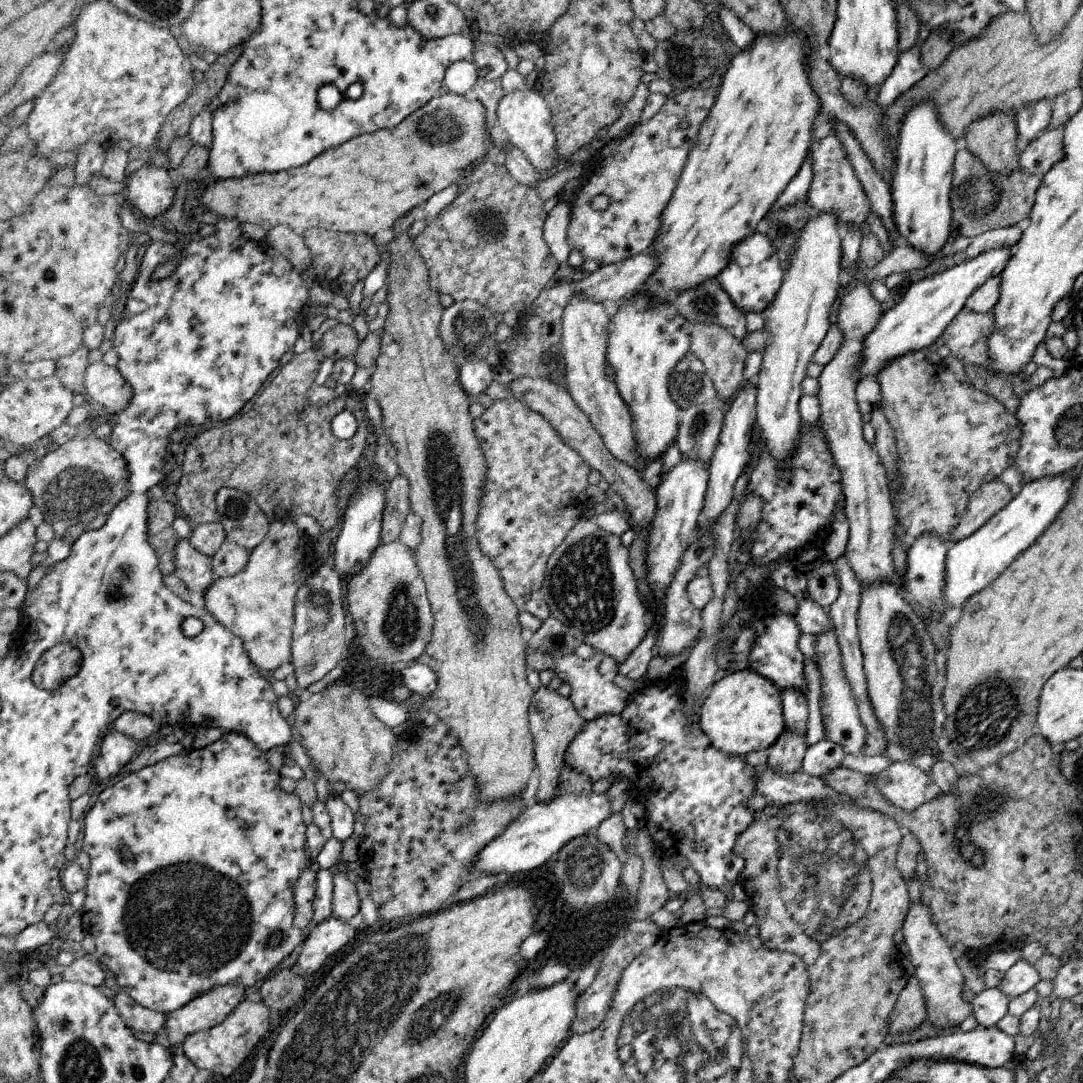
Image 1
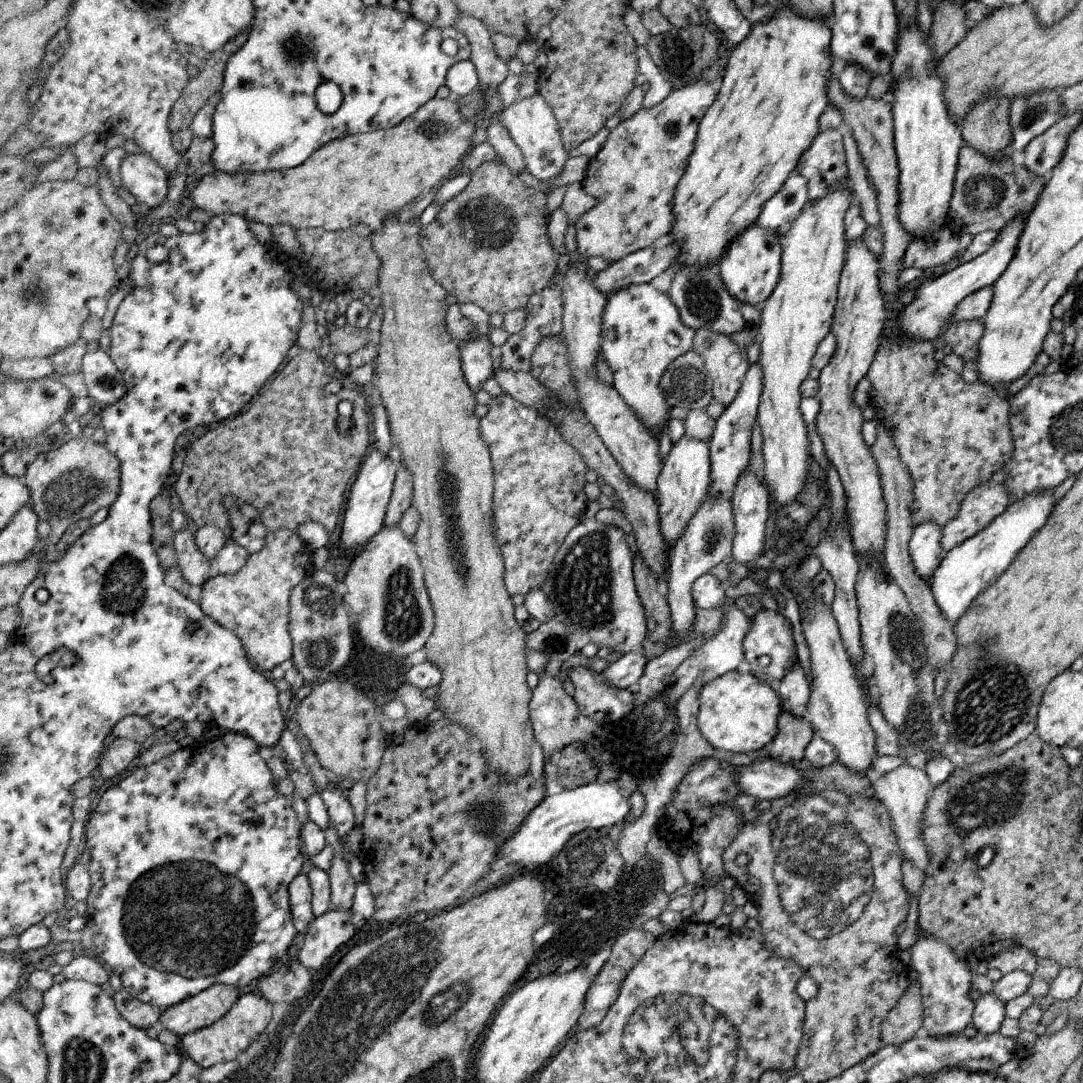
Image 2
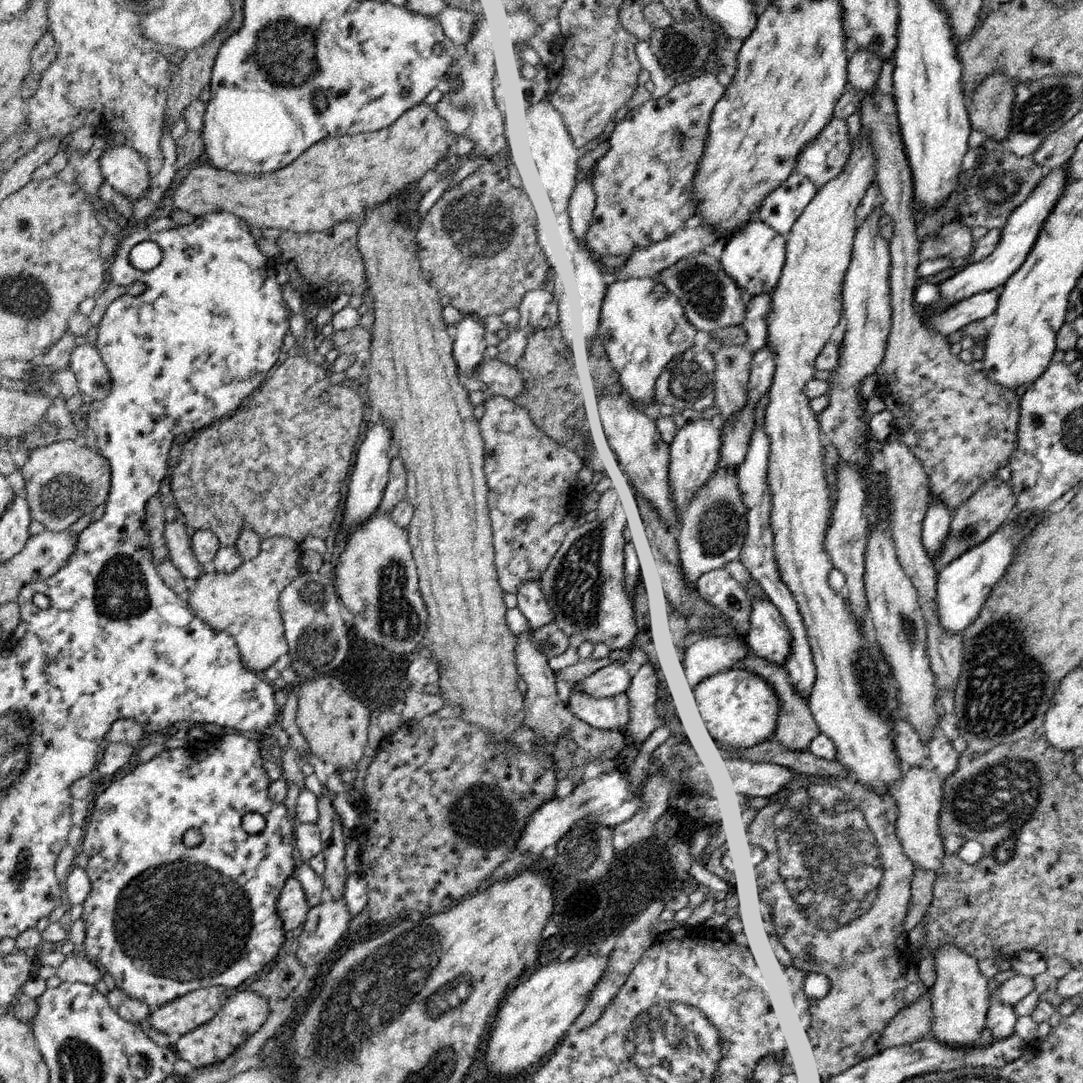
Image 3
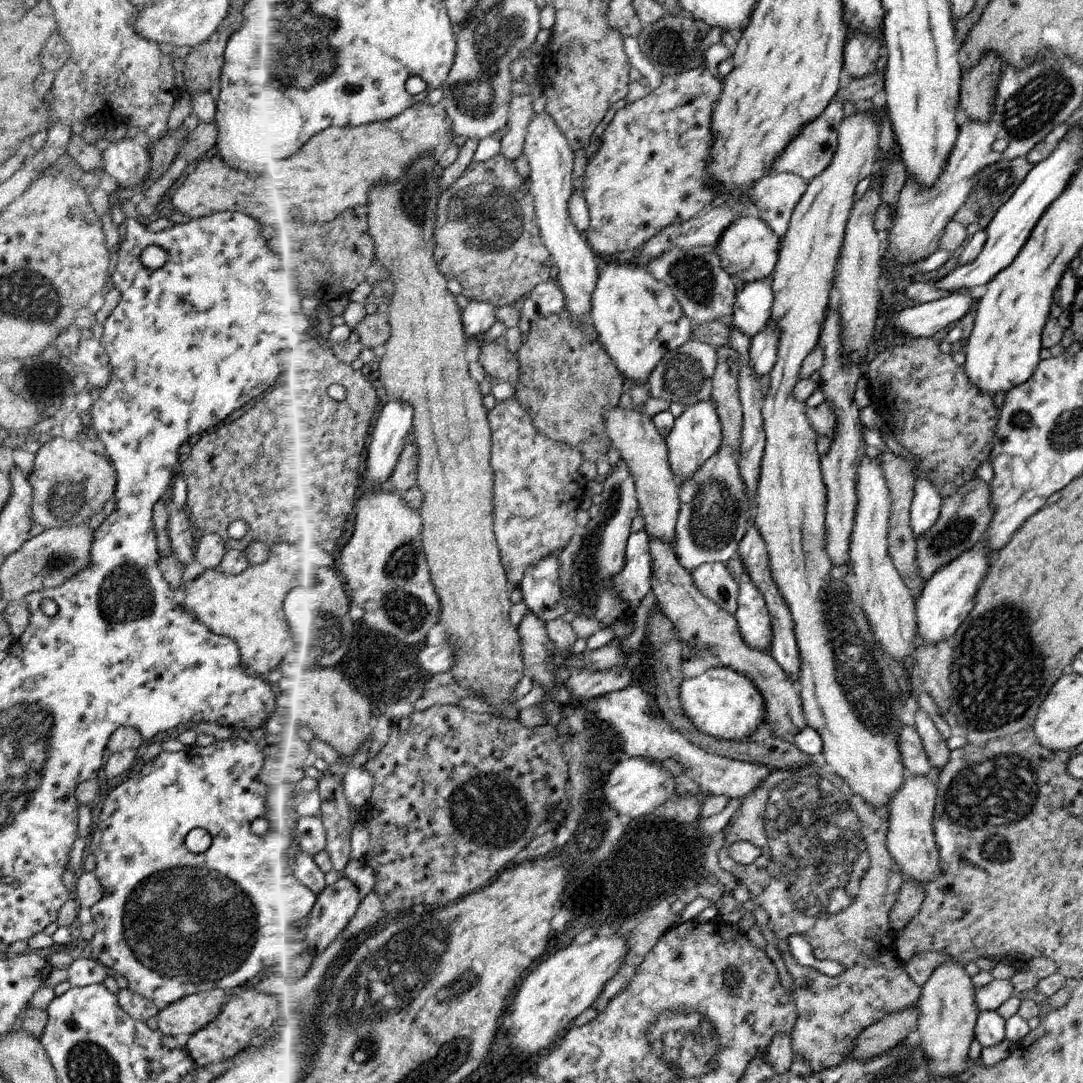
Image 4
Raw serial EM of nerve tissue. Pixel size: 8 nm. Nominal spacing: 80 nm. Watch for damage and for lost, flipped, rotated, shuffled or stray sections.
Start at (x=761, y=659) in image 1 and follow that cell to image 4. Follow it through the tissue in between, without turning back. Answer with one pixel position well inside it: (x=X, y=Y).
(x=754, y=619)

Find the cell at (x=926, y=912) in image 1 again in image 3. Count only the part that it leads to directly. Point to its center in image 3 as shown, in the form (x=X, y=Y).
(x=960, y=996)

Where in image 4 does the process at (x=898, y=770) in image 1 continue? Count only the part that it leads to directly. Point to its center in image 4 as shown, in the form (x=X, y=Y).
(x=911, y=839)

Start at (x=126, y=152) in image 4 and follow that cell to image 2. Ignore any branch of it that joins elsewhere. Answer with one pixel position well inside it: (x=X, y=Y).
(x=145, y=180)

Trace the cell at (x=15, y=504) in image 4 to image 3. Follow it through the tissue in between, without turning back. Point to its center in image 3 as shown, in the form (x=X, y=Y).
(x=11, y=538)

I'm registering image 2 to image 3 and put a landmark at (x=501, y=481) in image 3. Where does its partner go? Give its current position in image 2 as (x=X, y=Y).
(x=508, y=479)

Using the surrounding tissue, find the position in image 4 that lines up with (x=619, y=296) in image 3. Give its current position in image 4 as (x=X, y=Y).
(x=615, y=292)

